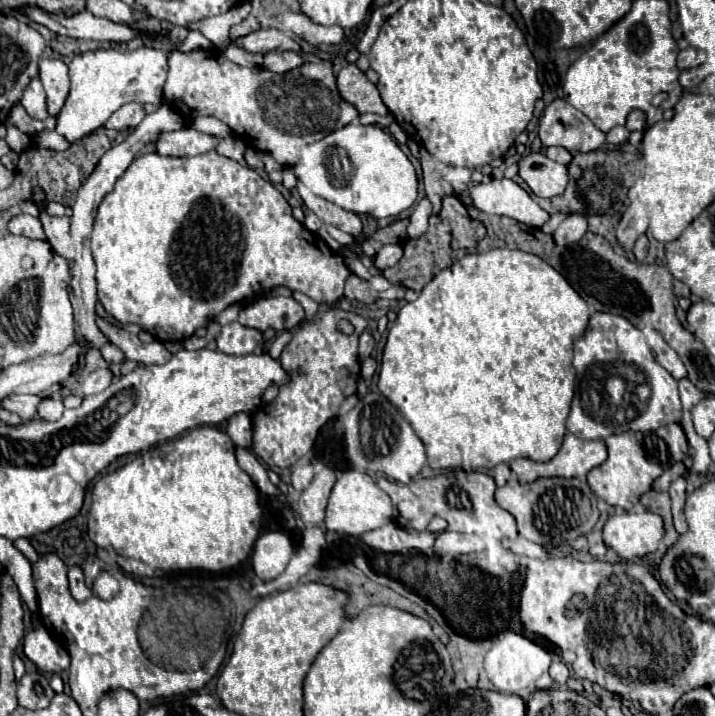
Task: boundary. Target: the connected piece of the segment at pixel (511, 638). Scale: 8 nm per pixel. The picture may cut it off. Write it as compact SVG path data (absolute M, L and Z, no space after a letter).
M514 631L500 633L494 639L492 649L488 651L488 655L484 659L486 675L492 681L492 685L496 687L496 691L500 691L500 693L522 693L524 689L532 687L534 681L550 669L550 665L552 665L552 655L548 651L544 651L540 645L532 643L530 639L526 639Z

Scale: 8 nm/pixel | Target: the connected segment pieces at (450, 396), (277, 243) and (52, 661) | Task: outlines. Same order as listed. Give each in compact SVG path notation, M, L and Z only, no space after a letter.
M492 249L482 255L466 255L456 261L452 267L440 271L412 303L406 303L388 331L388 339L382 355L382 367L378 373L380 393L398 409L398 413L412 425L414 433L426 447L428 465L432 469L492 469L498 463L508 463L516 457L528 457L532 461L550 461L562 447L566 435L566 419L570 415L570 403L576 390L576 371L572 367L572 341L584 335L590 319L590 309L586 301L572 289L572 285L540 257L510 251L510 249Z
M208 151L202 155L194 155L194 157L164 157L158 153L144 153L144 155L136 157L132 161L132 165L126 169L126 173L116 181L114 189L102 199L102 203L98 207L98 215L94 219L94 231L90 233L90 237L84 239L80 235L72 235L72 238L77 255L74 259L78 257L78 253L84 247L90 249L94 267L98 269L94 275L96 277L96 297L102 303L102 307L106 309L106 313L112 315L120 325L128 325L128 323L140 325L144 331L148 331L154 339L158 339L162 343L170 343L170 341L184 343L198 329L208 327L212 317L218 315L224 307L236 303L240 297L244 299L246 295L250 295L250 291L288 287L290 291L300 291L300 293L308 295L310 299L318 301L320 305L334 307L344 297L346 277L352 275L344 257L334 253L318 233L312 233L312 239L310 239L310 231L292 217L292 207L288 205L288 201L282 197L282 193L270 181L266 181L256 169L240 165L238 161L232 161L228 157L222 157L216 151Z
M36 627L24 637L24 655L44 673L60 673L70 665L68 653L60 651L44 627Z

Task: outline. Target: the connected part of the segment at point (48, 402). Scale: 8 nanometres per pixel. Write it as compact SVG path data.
M46 397L38 405L38 415L46 421L58 421L58 417L62 417L62 411L64 411L64 403L58 397Z

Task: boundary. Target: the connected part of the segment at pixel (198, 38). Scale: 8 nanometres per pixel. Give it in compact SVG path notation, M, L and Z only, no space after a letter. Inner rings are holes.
M190 31L190 35L176 45L182 51L194 51L194 49L208 49L210 41L200 33L200 31Z

